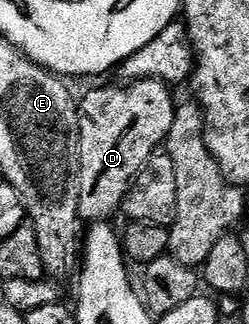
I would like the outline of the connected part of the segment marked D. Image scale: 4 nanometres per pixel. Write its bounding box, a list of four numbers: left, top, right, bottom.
[77,78,177,224]

